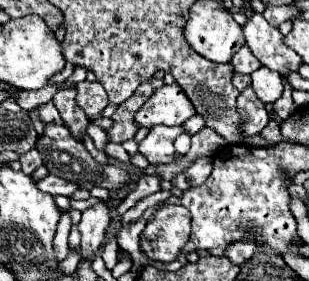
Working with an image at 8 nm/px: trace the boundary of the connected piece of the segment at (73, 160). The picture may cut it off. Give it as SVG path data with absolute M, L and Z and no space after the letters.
M48 123L44 127L44 135L38 139L36 149L42 153L42 161L44 161L44 165L48 167L50 173L54 173L54 175L58 175L58 177L62 177L66 181L72 181L72 183L80 185L78 189L90 191L92 187L104 187L104 189L116 193L116 191L120 191L122 187L126 187L130 183L130 175L128 175L128 171L122 165L114 165L114 163L100 165L88 153L88 149L84 147L84 143L78 141L66 127Z

